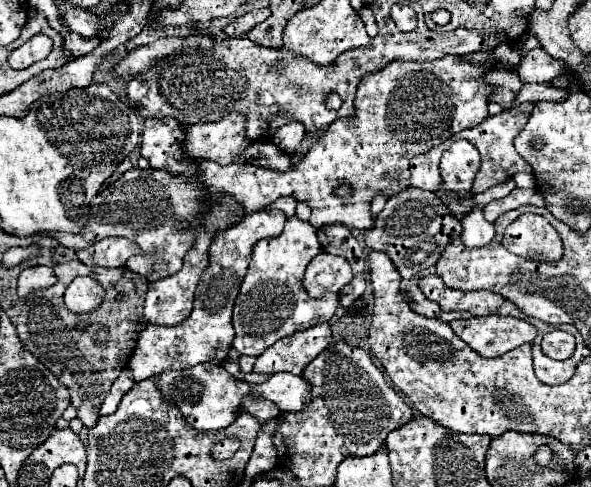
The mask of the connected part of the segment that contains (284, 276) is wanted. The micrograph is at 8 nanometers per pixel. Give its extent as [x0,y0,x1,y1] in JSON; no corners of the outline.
[233,217,339,355]

